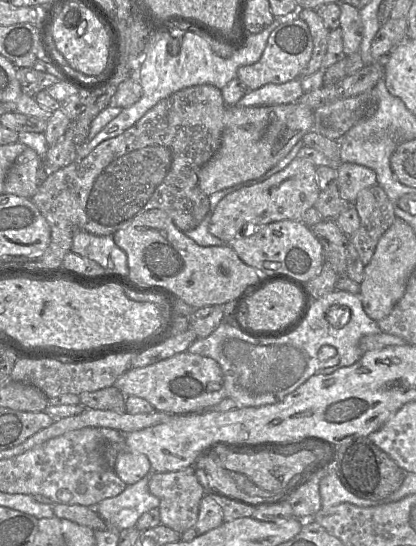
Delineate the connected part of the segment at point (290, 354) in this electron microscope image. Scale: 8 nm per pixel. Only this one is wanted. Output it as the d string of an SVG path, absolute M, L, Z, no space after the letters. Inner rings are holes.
M333 290L318 299L313 299L304 321L288 335L276 339L256 339L241 332L233 322L224 320L209 336L197 338L189 346L188 351L210 357L219 363L223 372L226 396L235 400L237 407L257 407L282 400L315 374L330 374L342 367L354 364L364 354L359 347L359 340L365 335L380 332L378 322L371 319L364 311L360 294ZM336 308L342 308L347 313L347 315L339 315L339 323L332 318L332 313ZM342 317L343 320L346 318L344 325L340 325ZM324 345L335 347L338 355L320 362L318 352Z

